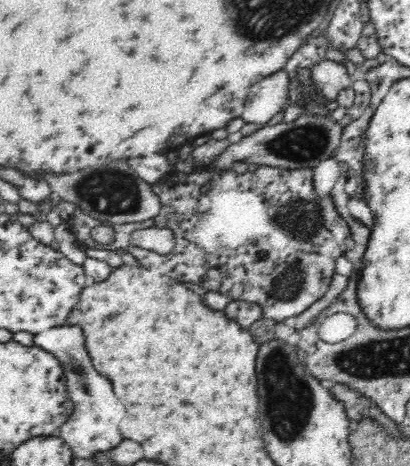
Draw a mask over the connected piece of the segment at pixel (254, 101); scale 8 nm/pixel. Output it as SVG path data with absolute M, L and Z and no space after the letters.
M286 71L261 80L246 100L242 114L245 122L258 126L269 125L271 118L287 106L292 80Z

